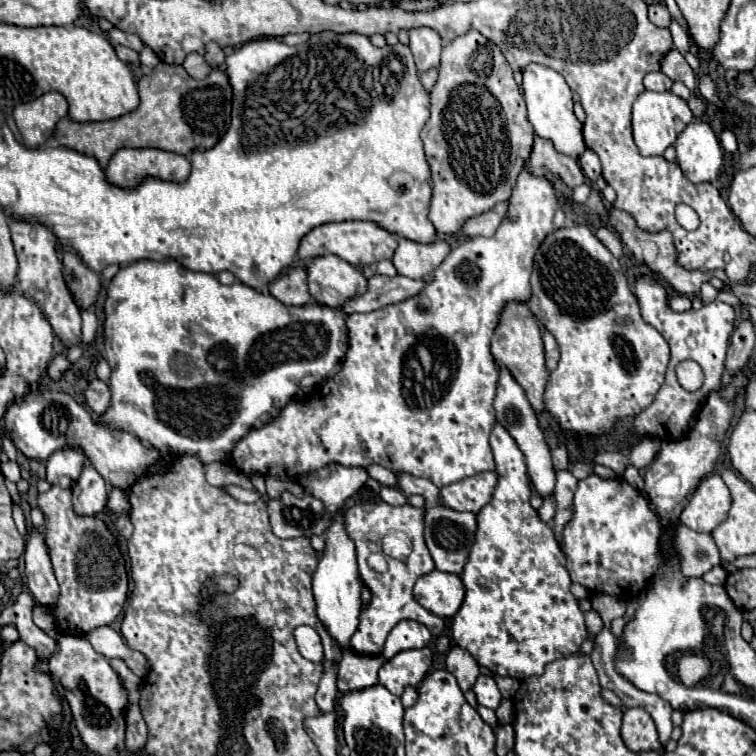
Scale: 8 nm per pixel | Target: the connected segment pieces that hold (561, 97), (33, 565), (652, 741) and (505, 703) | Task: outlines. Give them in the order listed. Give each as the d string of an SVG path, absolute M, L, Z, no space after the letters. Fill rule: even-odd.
M536 63L528 65L522 75L524 75L522 87L524 87L526 109L528 109L528 121L532 123L536 135L546 141L552 141L558 153L578 159L584 153L586 145L582 137L582 123L576 119L572 111L572 91L564 81L564 77L558 71L552 71L550 67L536 65Z
M32 531L28 535L24 561L26 561L24 573L28 575L28 587L32 587L32 593L36 593L36 599L40 599L40 603L54 605L60 597L60 587L54 577L44 539L36 531ZM46 599L50 599L50 601L46 601Z
M642 707L626 709L622 719L622 741L634 753L658 751L660 741L652 717Z
M502 699L500 707L496 709L496 717L498 717L498 725L502 723L512 723L512 715L514 715L514 705L510 699Z

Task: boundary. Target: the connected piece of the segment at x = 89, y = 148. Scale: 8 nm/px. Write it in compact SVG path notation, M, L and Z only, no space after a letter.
M158 63L150 75L144 75L138 81L138 91L140 107L136 111L100 123L74 123L64 117L56 125L54 139L60 141L60 147L94 157L100 167L106 167L110 157L122 147L154 147L184 157L196 149L212 149L230 125L232 89L224 71L212 71L206 79L196 81L184 71L182 65Z

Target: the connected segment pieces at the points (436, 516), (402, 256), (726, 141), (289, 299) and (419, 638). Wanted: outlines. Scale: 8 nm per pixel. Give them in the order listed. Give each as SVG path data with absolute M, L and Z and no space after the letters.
M400 475L398 481L400 481L400 489L406 491L406 495L418 493L426 501L424 503L424 539L426 539L430 555L436 563L436 569L460 575L462 569L464 569L464 563L468 561L470 549L476 541L476 527L478 527L476 513L456 511L452 507L446 507L440 501L440 489L428 479L418 479L418 477L412 477L412 475Z
M400 237L392 263L400 275L412 277L412 279L422 279L422 277L434 273L434 269L446 259L450 249L452 247L442 239L438 239L430 245L422 245L422 243L414 243L410 239Z
M724 129L724 131L722 131L722 135L720 135L720 143L722 143L724 151L728 151L728 153L736 153L736 151L738 151L736 137L734 137L734 133L732 133L732 131L728 131L728 129Z
M292 267L288 269L286 275L270 283L270 293L284 305L308 305L314 299L308 293L306 277L308 277L306 267Z
M400 621L388 635L384 645L384 657L390 659L396 651L404 651L408 647L426 647L432 639L432 633L418 621Z

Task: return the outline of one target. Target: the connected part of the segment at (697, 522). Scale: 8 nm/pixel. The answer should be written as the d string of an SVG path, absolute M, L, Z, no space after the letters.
M710 473L696 485L692 497L680 513L680 521L700 533L712 533L730 509L730 493L718 473Z

